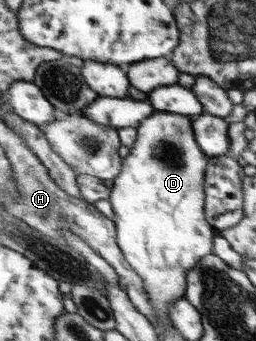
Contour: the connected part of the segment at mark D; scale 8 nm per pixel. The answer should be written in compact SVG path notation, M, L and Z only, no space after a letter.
M154 112L150 117L147 117L137 127L138 137L136 143L130 149L129 154L123 158L123 166L121 172L113 179L113 186L111 187L110 201L113 205L115 213L115 225L117 226L117 242L121 246L121 250L125 254L125 258L130 262L130 265L140 274L144 280L146 291L153 303L153 309L157 313L157 317L161 321L171 321L170 308L176 300L185 297L188 287L188 271L196 268L201 261L213 253L213 241L218 233L213 225L210 225L208 217L205 212L206 192L205 192L205 171L209 162L207 156L202 150L195 138L195 131L193 128L193 121L195 117L192 115L182 115L180 113L170 112Z

